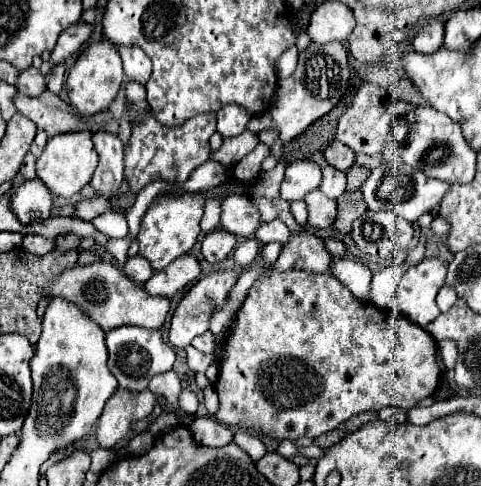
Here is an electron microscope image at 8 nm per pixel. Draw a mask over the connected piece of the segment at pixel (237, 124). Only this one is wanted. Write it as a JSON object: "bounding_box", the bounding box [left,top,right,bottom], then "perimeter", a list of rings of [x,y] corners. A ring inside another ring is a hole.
{"bounding_box":[217,105,251,137],"perimeter":[[[227,105],[217,111],[217,133],[221,133],[221,137],[237,137],[247,129],[249,119],[251,115],[245,109]]]}

